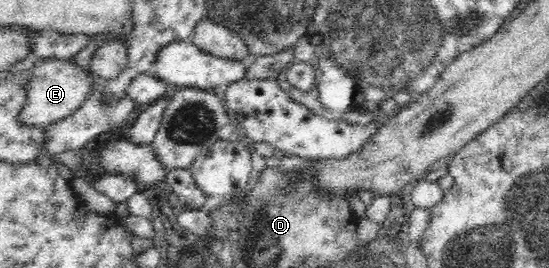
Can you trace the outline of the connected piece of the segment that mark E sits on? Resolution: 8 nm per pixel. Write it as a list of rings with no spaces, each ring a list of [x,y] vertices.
[[[38,59],[28,73],[29,87],[26,102],[18,114],[18,123],[26,126],[46,127],[53,122],[70,116],[92,90],[94,77],[90,77],[82,67],[63,59]]]

